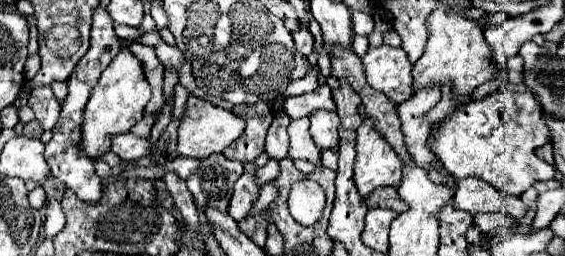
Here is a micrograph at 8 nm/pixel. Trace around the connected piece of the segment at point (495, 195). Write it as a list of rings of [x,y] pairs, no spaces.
[[[468,177],[468,179],[462,179],[456,183],[456,193],[454,193],[452,205],[456,209],[468,211],[470,215],[508,211],[512,217],[518,217],[520,213],[524,213],[524,209],[520,209],[518,199],[514,205],[504,205],[504,197],[500,191],[496,191],[482,179],[474,179],[474,177]]]

